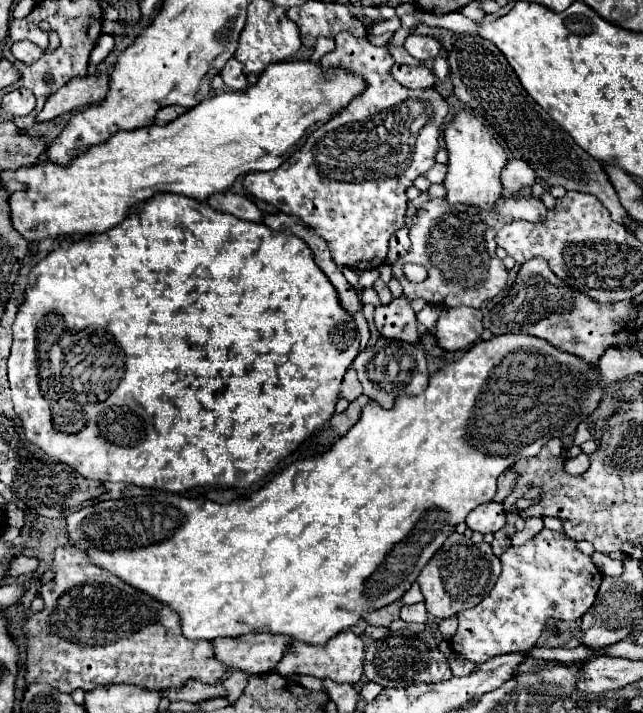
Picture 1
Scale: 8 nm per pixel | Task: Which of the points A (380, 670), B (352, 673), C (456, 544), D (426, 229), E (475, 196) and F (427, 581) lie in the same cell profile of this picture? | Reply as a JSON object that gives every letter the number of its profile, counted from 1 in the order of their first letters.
{"A":1,"B":2,"C":3,"D":4,"E":5,"F":3}

